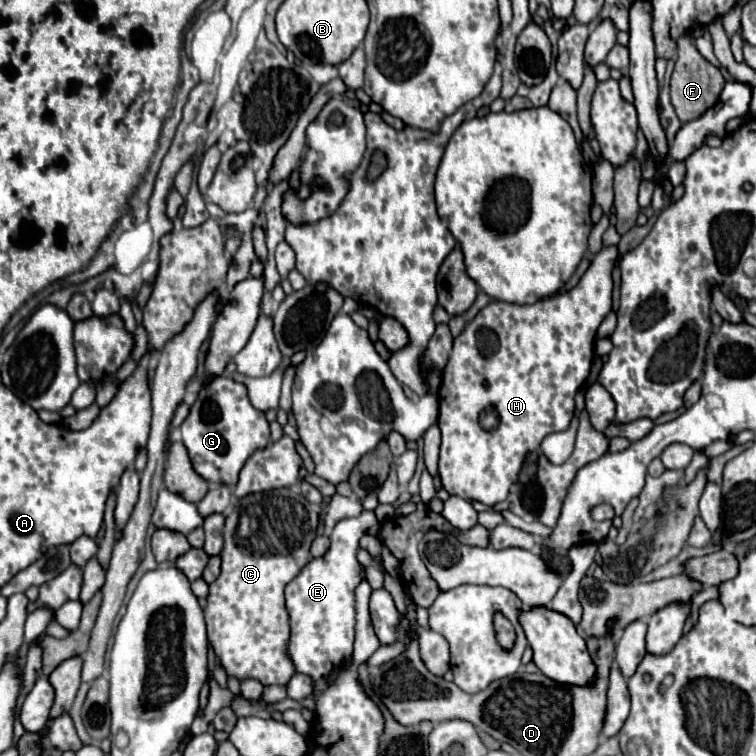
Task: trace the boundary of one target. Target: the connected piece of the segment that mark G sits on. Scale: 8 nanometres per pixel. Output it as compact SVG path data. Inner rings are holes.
M228 377L212 379L208 385L208 401L196 401L190 407L190 415L180 425L180 431L194 471L204 481L222 485L236 485L246 459L270 441L270 427L264 413L252 407L246 387Z

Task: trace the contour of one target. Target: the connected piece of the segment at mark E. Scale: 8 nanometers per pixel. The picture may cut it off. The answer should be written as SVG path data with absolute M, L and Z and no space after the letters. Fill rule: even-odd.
M362 511L354 519L342 519L332 535L330 549L322 559L312 559L300 573L286 585L286 609L290 613L290 647L288 653L296 665L296 671L312 677L316 683L332 667L340 667L350 661L354 645L354 591L360 583L360 563L356 551L360 549L360 537L378 523L372 511Z

